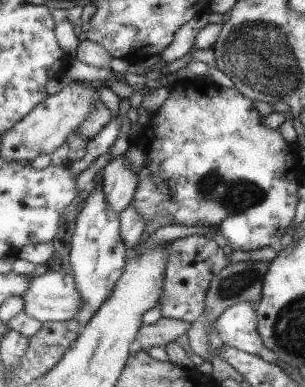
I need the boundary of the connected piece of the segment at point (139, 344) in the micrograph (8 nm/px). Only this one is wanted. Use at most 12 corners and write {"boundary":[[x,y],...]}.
{"boundary":[[159,318],[142,324],[132,347],[166,346],[186,333],[190,323]]}

